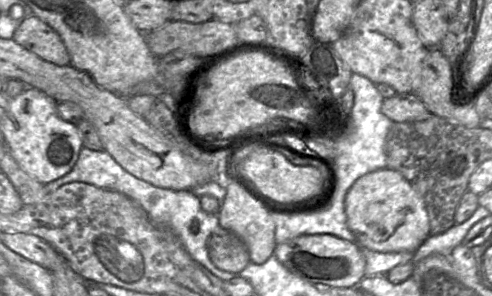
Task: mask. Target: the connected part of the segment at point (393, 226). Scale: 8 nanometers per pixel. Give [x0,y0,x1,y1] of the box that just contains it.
[345,168,430,252]

